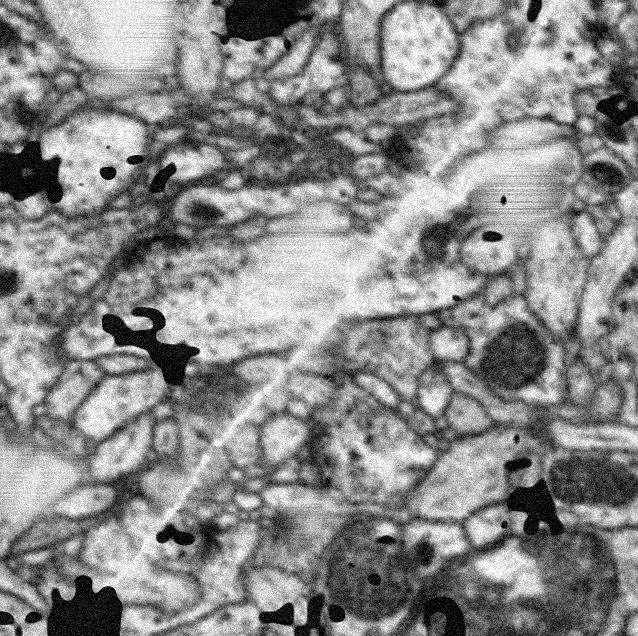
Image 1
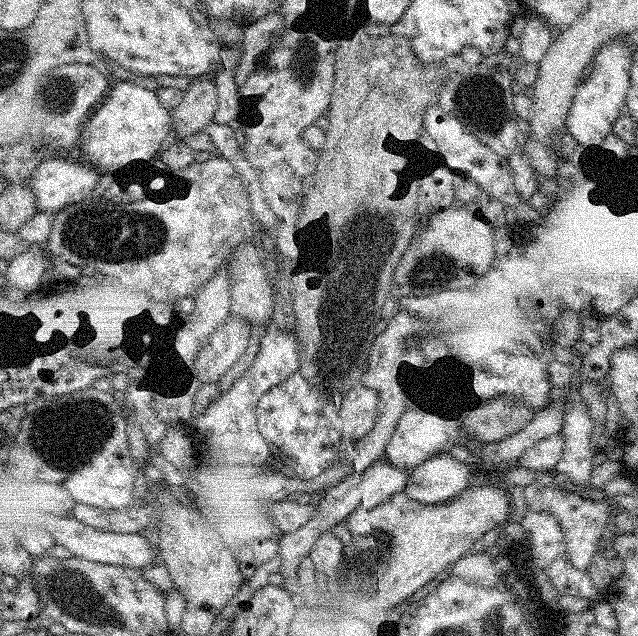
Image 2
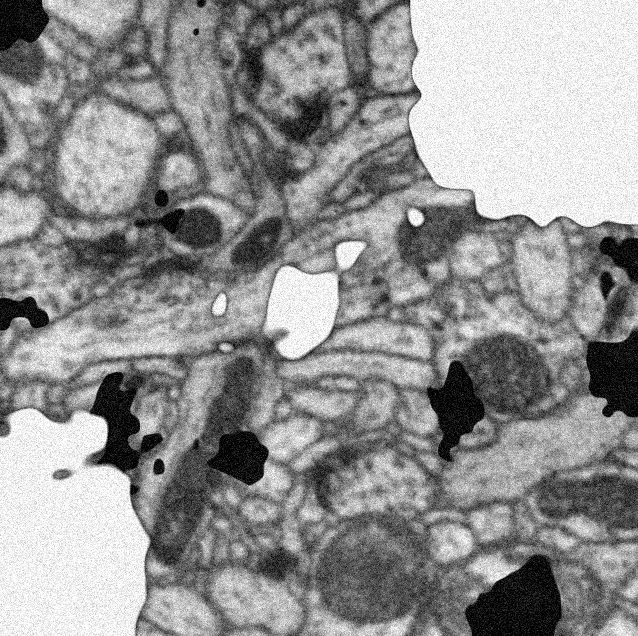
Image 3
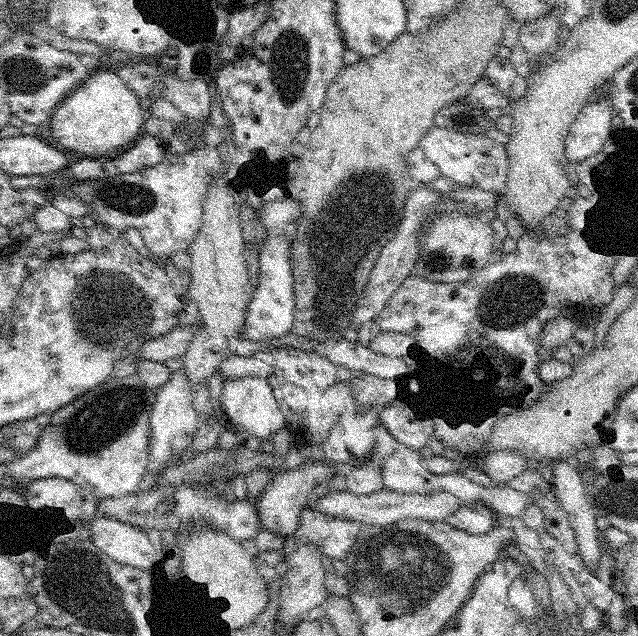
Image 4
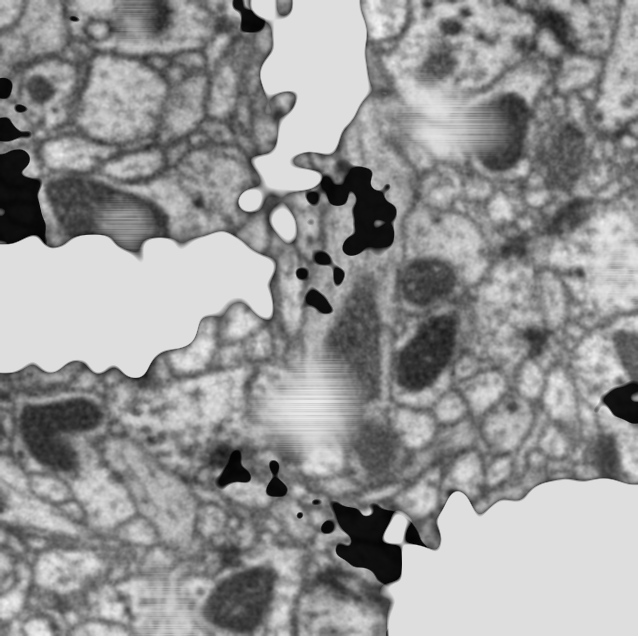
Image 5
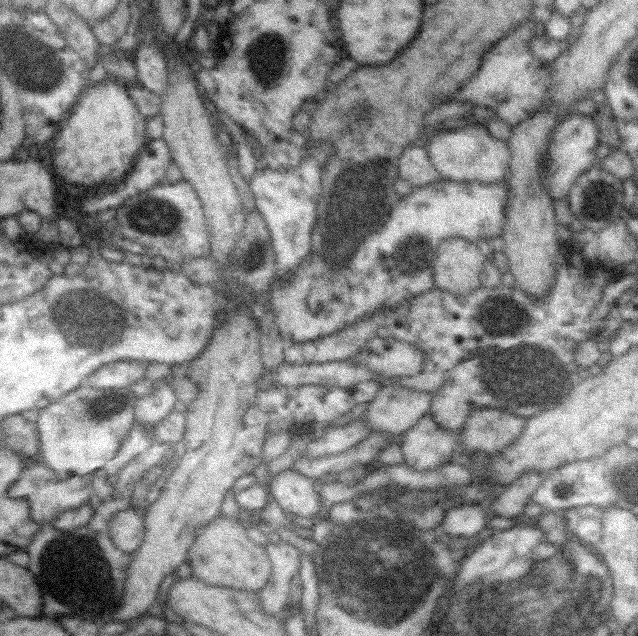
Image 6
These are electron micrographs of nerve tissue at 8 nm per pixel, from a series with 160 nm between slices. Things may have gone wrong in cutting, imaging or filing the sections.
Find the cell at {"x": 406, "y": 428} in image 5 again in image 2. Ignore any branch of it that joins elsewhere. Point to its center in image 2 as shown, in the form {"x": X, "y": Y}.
{"x": 358, "y": 414}

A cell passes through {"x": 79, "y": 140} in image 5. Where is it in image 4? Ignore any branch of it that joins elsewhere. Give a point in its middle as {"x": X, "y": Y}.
{"x": 21, "y": 156}

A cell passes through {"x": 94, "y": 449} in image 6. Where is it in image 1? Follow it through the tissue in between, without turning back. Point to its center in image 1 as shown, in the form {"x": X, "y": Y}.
{"x": 115, "y": 399}

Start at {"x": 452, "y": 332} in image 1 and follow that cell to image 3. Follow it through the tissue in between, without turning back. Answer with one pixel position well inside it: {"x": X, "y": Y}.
{"x": 403, "y": 340}

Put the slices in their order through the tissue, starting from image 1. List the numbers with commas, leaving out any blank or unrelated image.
1, 3, 6, 4, 2, 5

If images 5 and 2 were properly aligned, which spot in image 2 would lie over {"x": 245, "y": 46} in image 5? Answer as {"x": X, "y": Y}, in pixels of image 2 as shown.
{"x": 240, "y": 57}

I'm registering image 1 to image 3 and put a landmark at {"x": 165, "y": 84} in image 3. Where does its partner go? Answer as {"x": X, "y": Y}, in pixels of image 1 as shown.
{"x": 166, "y": 87}

